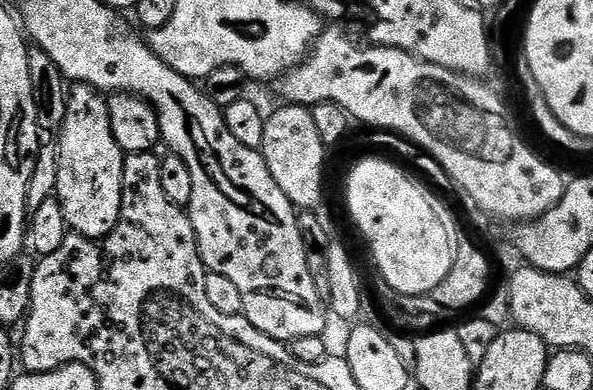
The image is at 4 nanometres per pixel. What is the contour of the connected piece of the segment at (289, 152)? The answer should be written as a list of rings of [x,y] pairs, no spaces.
[[[285,103],[272,114],[266,116],[263,127],[263,143],[260,147],[261,158],[271,171],[271,179],[279,183],[279,191],[298,211],[317,211],[325,197],[325,153],[327,146],[319,139],[319,130],[315,127],[312,108],[304,105]]]

